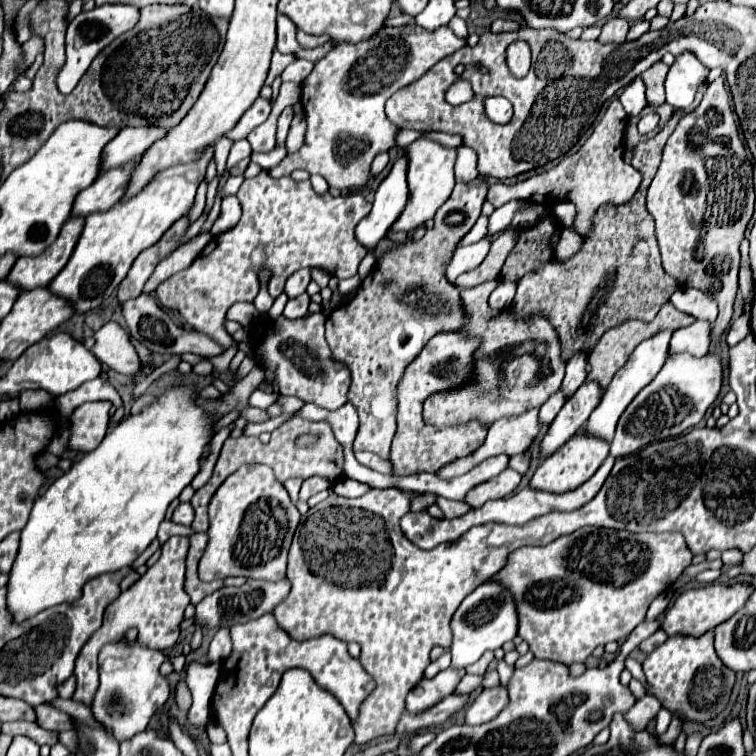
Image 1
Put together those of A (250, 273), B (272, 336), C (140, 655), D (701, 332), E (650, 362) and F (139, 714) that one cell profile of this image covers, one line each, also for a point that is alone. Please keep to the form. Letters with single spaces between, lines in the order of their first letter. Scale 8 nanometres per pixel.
A
B
C F
D
E

